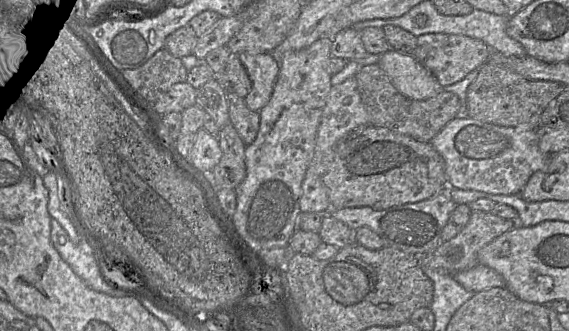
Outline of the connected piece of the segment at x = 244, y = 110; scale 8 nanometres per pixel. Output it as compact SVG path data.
M228 91L230 123L239 132L246 145L252 144L260 129L260 113L248 108L245 99Z

